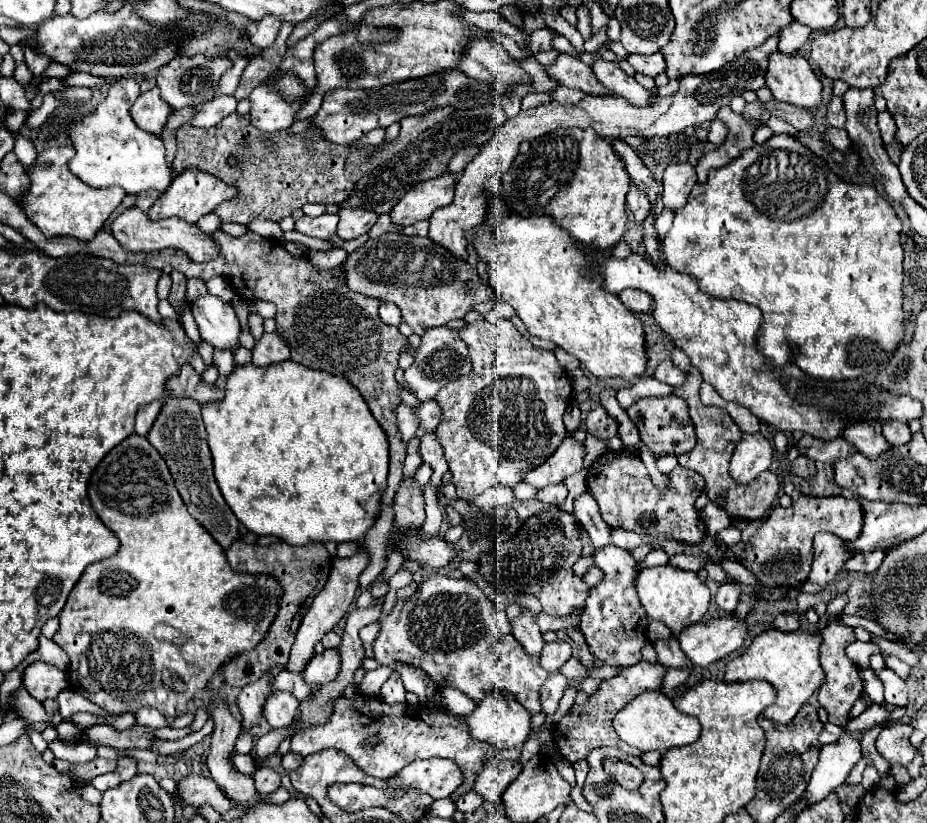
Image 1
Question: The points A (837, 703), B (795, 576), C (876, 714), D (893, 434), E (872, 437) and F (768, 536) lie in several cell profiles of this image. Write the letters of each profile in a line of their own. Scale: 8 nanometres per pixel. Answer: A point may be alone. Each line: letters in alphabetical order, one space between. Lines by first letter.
A
B F
C
D
E

